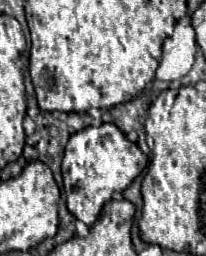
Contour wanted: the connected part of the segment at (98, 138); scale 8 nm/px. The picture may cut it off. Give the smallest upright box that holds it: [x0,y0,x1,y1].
[63,123,147,227]

